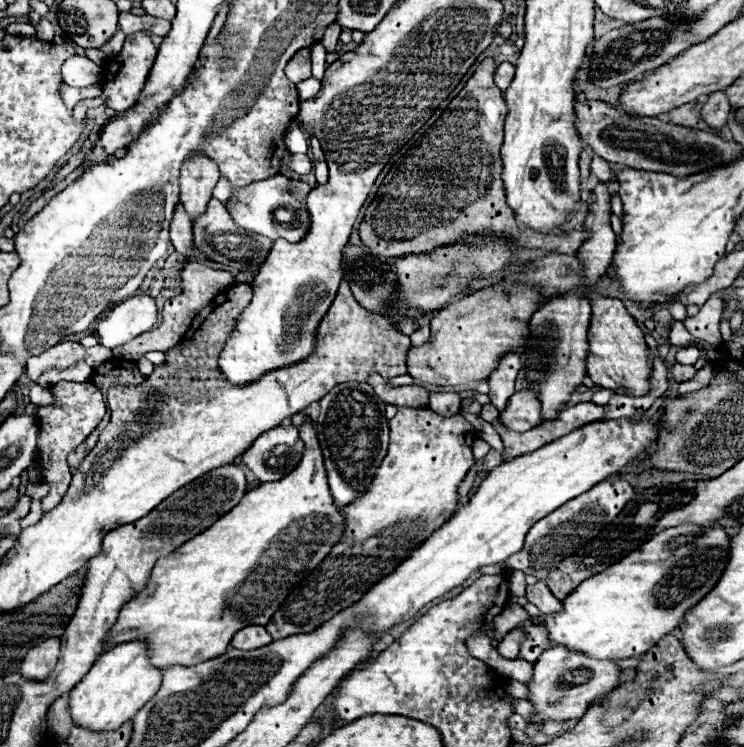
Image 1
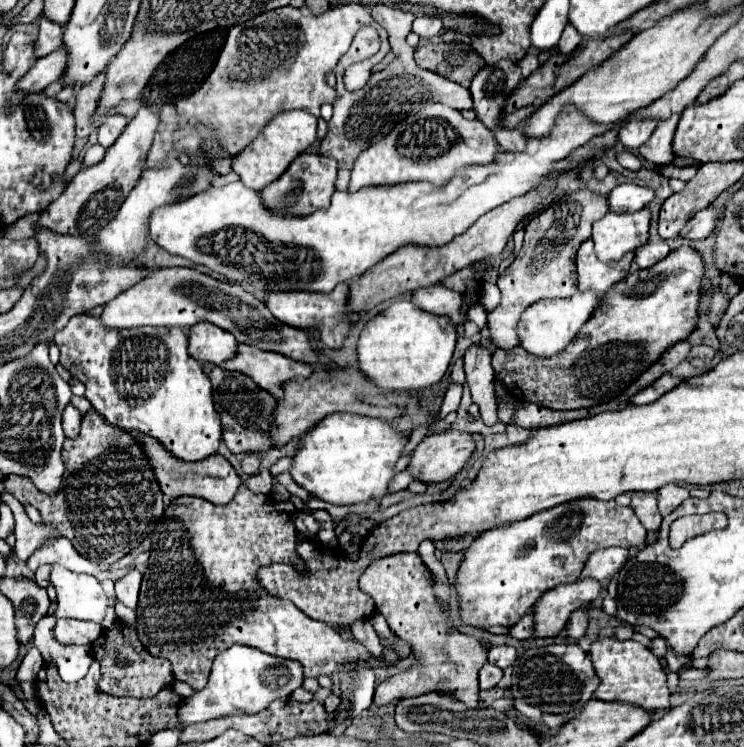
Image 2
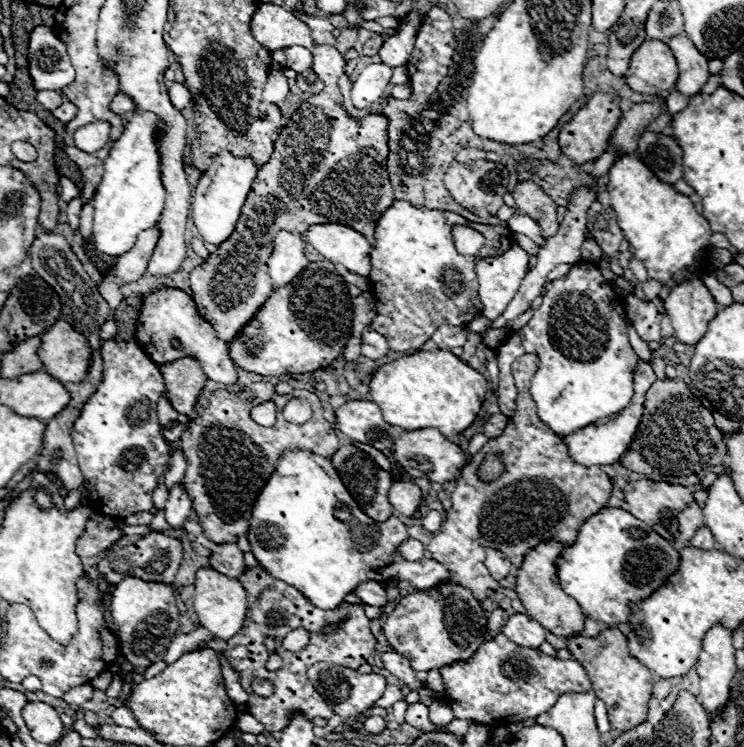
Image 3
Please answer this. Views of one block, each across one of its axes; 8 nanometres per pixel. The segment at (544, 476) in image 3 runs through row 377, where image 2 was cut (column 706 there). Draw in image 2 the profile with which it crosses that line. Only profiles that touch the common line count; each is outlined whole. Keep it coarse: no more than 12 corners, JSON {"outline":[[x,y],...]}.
{"outline":[[720,512],[682,516],[670,526],[670,544],[686,540],[710,530],[726,528]]}

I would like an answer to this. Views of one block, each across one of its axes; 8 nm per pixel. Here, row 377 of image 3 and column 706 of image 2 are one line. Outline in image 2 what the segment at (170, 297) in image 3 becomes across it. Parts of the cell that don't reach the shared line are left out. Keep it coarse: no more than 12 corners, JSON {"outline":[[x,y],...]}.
{"outline":[[714,206],[696,212],[680,230],[690,240],[714,232],[720,210]]}

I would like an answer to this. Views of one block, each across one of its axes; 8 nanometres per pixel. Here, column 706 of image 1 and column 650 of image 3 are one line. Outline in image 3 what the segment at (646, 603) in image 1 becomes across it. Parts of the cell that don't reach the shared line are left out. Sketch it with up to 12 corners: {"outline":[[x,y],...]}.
{"outline":[[602,508],[556,560],[562,590],[608,626],[658,590],[678,550]]}

